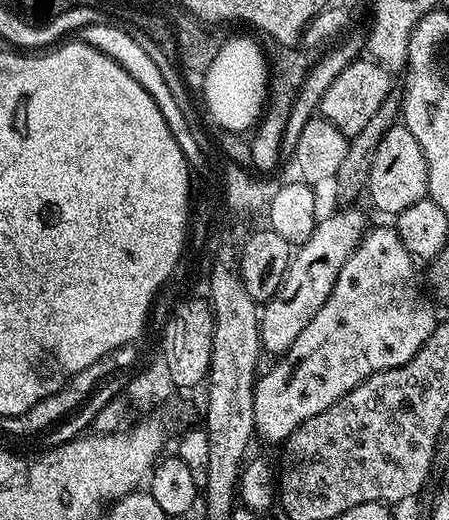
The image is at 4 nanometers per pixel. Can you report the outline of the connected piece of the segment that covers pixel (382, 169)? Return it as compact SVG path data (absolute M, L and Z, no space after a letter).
M403 124L392 126L379 140L379 148L375 148L375 161L371 163L371 176L367 187L367 198L373 201L377 210L389 216L403 212L403 208L411 208L411 204L419 204L429 192L427 176L427 160L423 156L423 148L419 148L419 140L411 136L411 132Z

